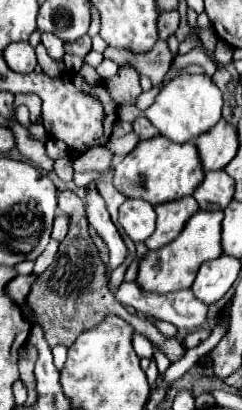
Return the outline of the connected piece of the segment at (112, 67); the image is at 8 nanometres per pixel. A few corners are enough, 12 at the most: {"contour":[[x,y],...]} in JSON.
{"contour":[[104,59],[96,67],[102,79],[113,77],[118,65],[109,59]]}

